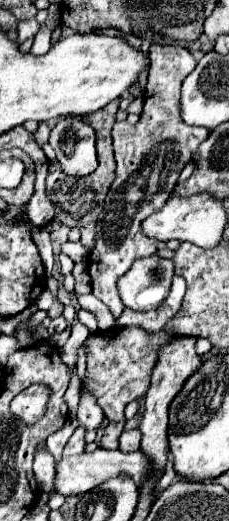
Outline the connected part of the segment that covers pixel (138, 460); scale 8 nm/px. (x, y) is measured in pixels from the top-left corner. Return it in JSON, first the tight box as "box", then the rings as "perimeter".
{"box":[54,448,148,496],"perimeter":[[[96,448],[92,454],[84,452],[80,456],[68,456],[62,458],[56,464],[56,480],[54,480],[54,490],[62,496],[78,496],[84,494],[88,490],[92,490],[94,486],[116,478],[120,472],[126,472],[128,476],[132,476],[132,480],[136,484],[142,484],[148,476],[148,460],[142,452],[120,452],[120,450],[104,450],[104,448]]]}

